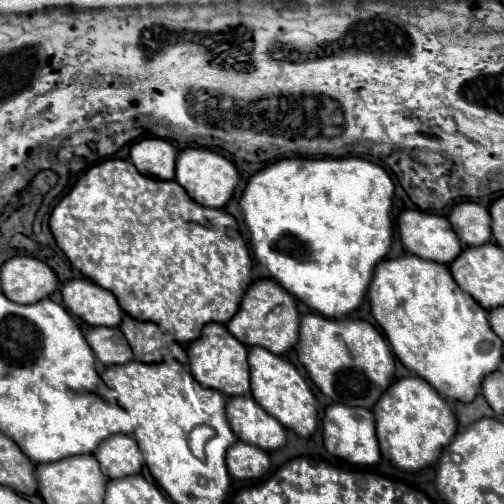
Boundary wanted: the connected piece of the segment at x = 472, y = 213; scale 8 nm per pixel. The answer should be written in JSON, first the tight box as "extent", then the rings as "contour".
{"extent":[449,204,491,246],"contour":[[[457,204],[449,214],[449,222],[463,246],[481,246],[491,240],[491,216],[481,204]]]}

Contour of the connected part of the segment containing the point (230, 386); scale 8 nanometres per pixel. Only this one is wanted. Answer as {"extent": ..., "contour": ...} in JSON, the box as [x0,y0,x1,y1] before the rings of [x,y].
{"extent":[189,324,249,396],"contour":[[[205,324],[201,338],[195,340],[189,348],[189,366],[193,378],[203,388],[219,390],[225,396],[247,396],[249,394],[249,366],[247,366],[247,348],[229,334],[225,324]]]}

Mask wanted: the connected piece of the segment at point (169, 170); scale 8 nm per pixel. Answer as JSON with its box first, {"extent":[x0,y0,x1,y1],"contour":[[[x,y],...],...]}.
{"extent":[129,138,175,180],"contour":[[[143,138],[131,146],[129,152],[135,168],[151,178],[173,180],[175,178],[175,148],[161,138]]]}

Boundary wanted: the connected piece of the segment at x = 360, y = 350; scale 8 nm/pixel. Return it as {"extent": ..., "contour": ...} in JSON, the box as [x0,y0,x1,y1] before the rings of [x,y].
{"extent":[299,314,395,408],"contour":[[[321,314],[301,318],[299,362],[307,370],[313,384],[335,404],[373,408],[381,392],[393,382],[395,360],[387,340],[365,320],[329,320]]]}

